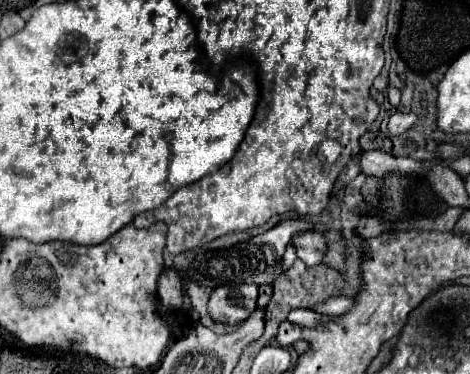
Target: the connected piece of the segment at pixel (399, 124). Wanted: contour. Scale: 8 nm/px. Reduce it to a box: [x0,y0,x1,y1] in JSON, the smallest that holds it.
[389,110,417,130]

